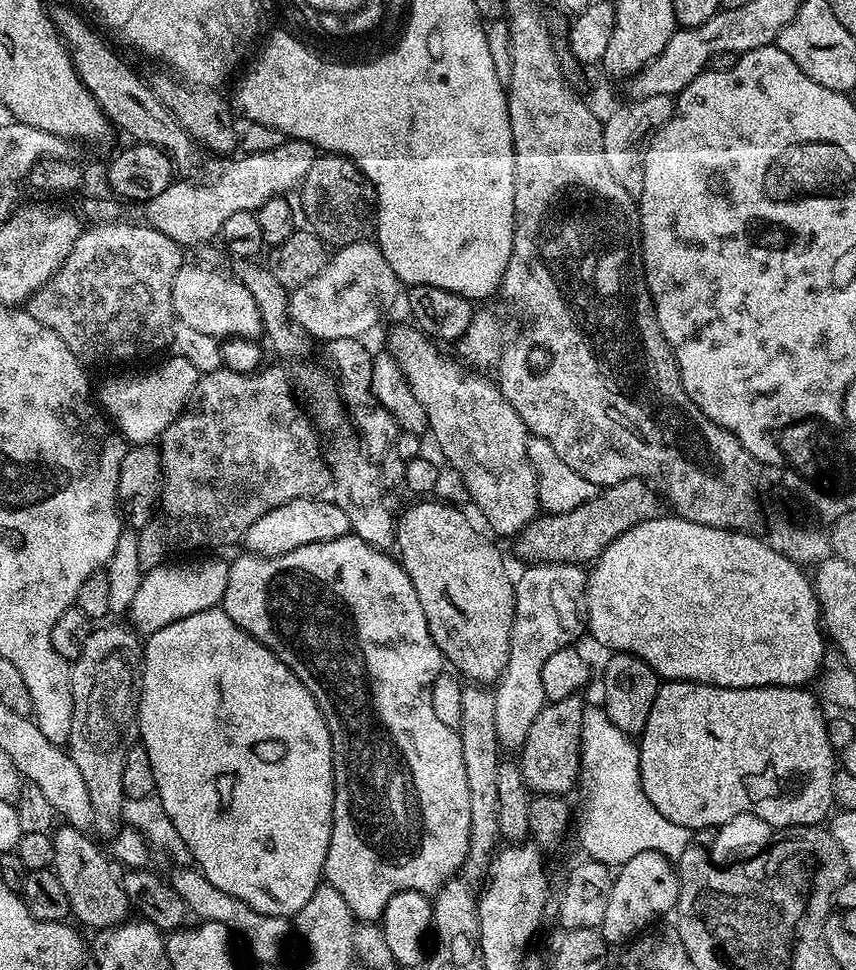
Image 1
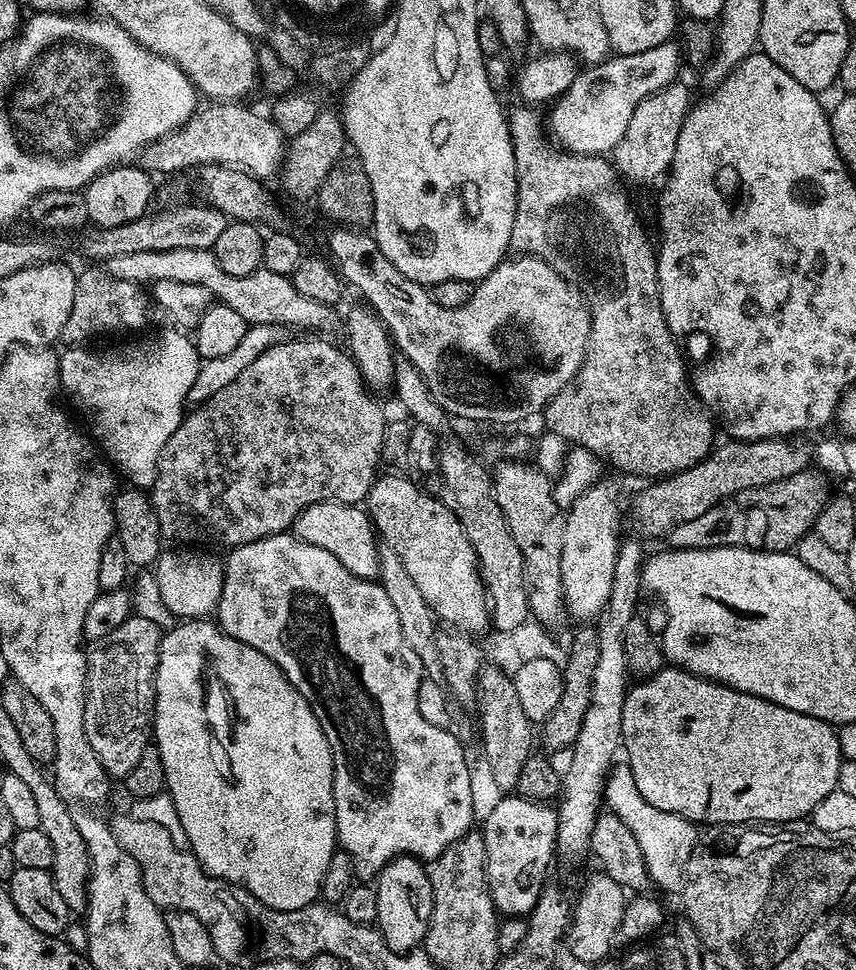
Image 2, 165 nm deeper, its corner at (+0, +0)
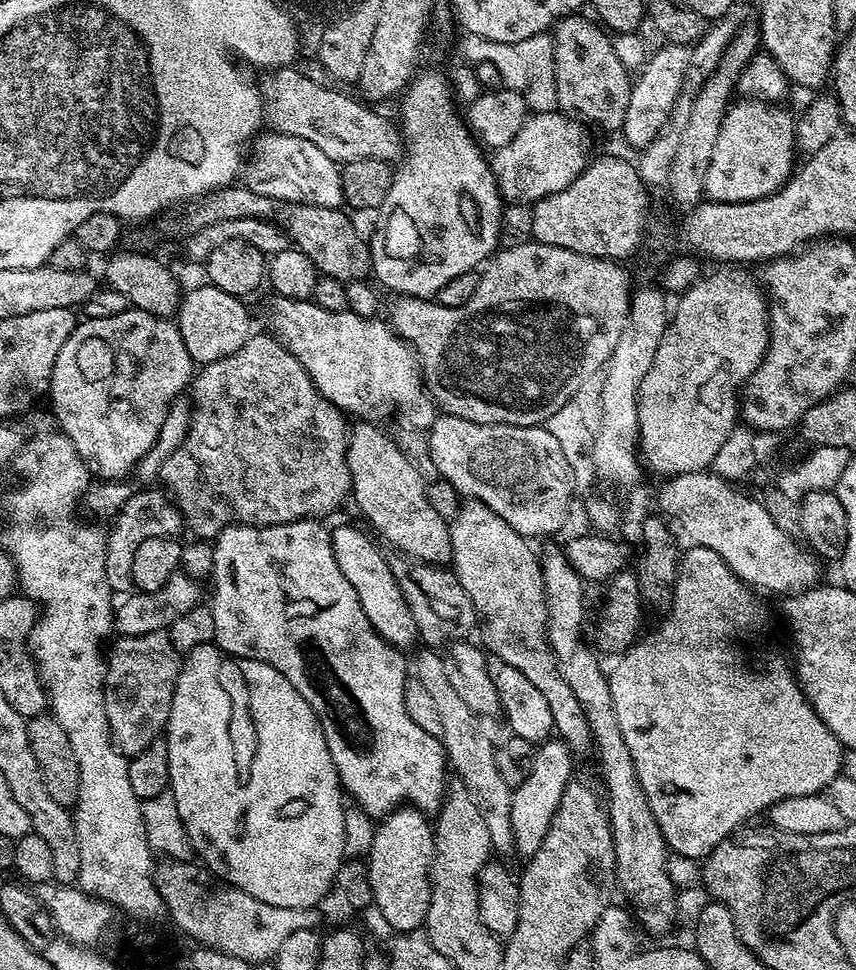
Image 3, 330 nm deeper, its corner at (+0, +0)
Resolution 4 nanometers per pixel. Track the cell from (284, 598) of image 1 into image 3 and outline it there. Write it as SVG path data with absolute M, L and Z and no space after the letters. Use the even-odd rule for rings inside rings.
M316 518L295 520L289 524L271 524L265 528L258 528L254 524L232 524L220 531L215 537L212 553L214 566L211 579L216 580L212 588L212 601L210 607L214 614L214 630L216 631L215 643L223 652L228 652L238 658L250 658L258 662L266 662L278 670L310 702L322 730L326 734L326 746L330 750L330 758L334 758L334 766L340 775L340 782L345 793L353 796L355 807L360 808L367 816L383 818L395 808L405 804L418 809L425 814L435 814L440 811L440 803L444 801L445 791L450 783L450 765L448 755L438 736L426 734L422 726L414 723L414 718L406 714L404 701L404 685L410 679L410 668L404 665L405 653L401 649L388 644L374 630L370 618L366 618L366 610L362 610L362 602L358 602L358 594L354 594L354 586L338 570L338 562L334 562L334 554L330 543L330 532L323 528L321 521Z

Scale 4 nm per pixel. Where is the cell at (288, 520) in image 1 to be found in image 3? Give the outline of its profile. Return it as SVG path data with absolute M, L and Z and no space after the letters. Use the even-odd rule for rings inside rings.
M340 524L336 529L333 527L330 543L334 562L338 562L338 570L350 582L350 586L354 586L354 594L358 594L358 602L362 602L362 610L366 610L366 618L370 618L376 633L386 643L408 650L418 640L414 614L410 614L410 606L406 606L406 598L402 598L398 582L394 582L394 574L390 574L389 557L380 553L381 545L365 532L352 524Z

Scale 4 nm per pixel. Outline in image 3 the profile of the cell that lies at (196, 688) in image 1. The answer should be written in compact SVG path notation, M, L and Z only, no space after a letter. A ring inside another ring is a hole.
M215 643L202 644L183 657L178 682L174 686L166 739L170 754L168 787L174 794L174 802L178 802L178 814L182 817L182 826L186 826L193 853L199 857L204 867L225 885L242 890L262 902L270 902L270 906L316 908L319 900L327 894L328 888L330 892L335 885L336 870L345 859L342 826L346 804L345 801L336 800L342 796L340 775L334 766L334 758L330 758L326 734L310 702L306 702L306 698L302 698L302 694L298 694L298 690L294 690L294 686L290 686L290 682L286 682L286 678L278 674L278 670L274 670L274 666L250 658L232 656L223 652Z

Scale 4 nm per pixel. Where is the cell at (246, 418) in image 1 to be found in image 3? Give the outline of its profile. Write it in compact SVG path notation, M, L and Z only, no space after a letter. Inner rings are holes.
M253 334L249 336L245 344L238 346L238 350L234 350L234 354L230 354L218 362L203 365L195 373L190 384L192 421L188 427L188 433L182 446L178 446L178 450L174 450L174 454L170 454L170 458L166 458L166 462L162 462L159 479L179 506L180 513L184 516L185 529L189 533L192 531L196 535L193 537L204 542L219 536L220 531L229 527L230 522L232 524L254 524L258 528L265 528L271 524L289 524L305 518L325 518L324 516L330 515L344 499L346 501L349 499L352 490L352 479L348 469L350 424L344 421L347 420L345 413L325 400L323 394L314 386L314 382L308 371L302 366L302 362L298 362L298 358L294 358L294 354L290 354L290 350L285 348L275 335L267 335Z

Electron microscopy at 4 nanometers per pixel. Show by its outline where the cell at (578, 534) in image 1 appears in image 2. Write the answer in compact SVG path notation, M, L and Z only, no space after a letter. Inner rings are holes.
M777 438L775 440L737 440L729 439L729 444L713 447L708 459L700 461L694 467L686 469L685 472L678 472L670 476L663 477L659 482L652 482L649 488L644 488L636 496L636 505L632 512L636 515L636 524L648 536L663 537L674 526L682 526L682 522L694 522L694 518L699 518L706 514L716 504L736 496L739 492L758 488L763 484L773 484L779 480L790 478L792 474L805 471L813 463L814 448L811 444L803 444L803 439Z

